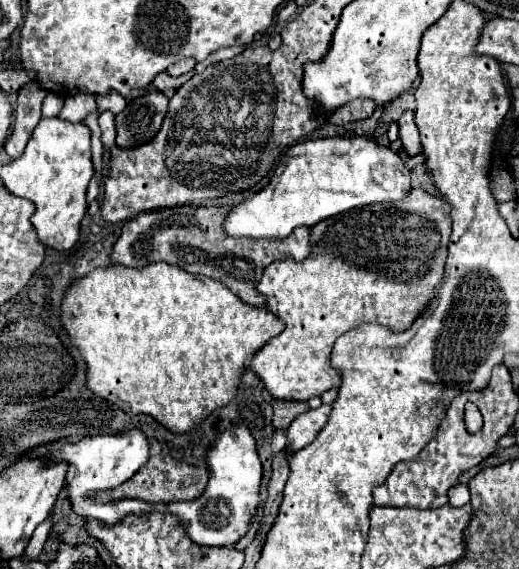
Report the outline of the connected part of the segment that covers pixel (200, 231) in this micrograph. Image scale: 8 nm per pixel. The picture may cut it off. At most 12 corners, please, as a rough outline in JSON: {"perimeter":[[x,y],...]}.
{"perimeter":[[179,205],[125,223],[113,263],[165,261],[261,307],[267,265],[309,255],[285,241],[217,235],[223,207]]}

